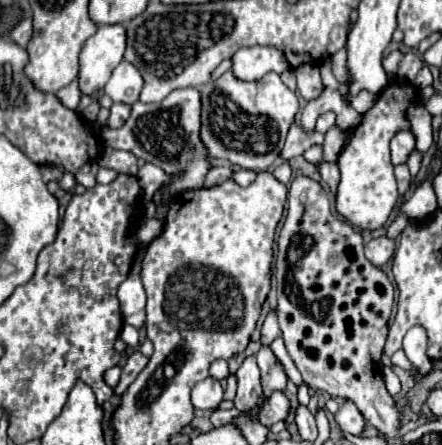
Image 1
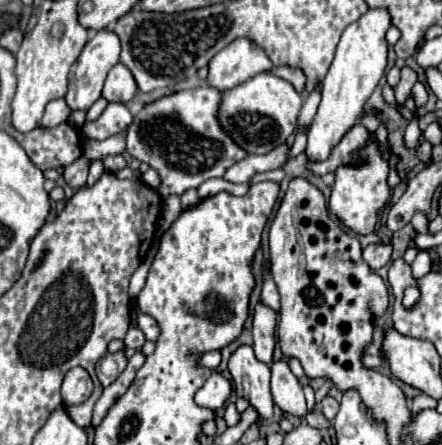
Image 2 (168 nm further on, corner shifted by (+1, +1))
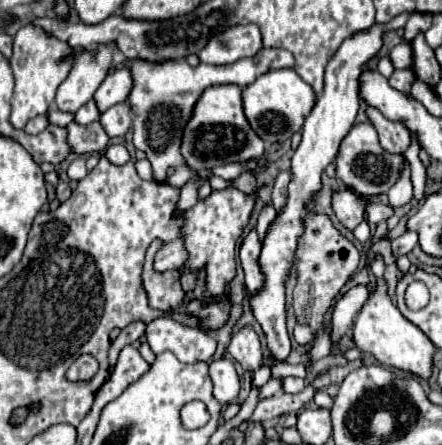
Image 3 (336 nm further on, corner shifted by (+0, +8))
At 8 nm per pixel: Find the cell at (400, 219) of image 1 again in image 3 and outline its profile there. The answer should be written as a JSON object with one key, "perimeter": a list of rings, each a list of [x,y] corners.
{"perimeter":[[[368,202],[364,206],[364,214],[366,214],[366,220],[368,222],[380,222],[380,220],[386,220],[388,216],[392,216],[392,208],[386,206],[386,204],[378,204],[378,202]]]}

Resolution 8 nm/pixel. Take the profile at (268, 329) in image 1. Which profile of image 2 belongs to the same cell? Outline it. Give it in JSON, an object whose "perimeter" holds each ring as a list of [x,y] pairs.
{"perimeter":[[[265,273],[265,285],[263,285],[261,299],[263,299],[263,303],[267,303],[267,307],[271,307],[273,311],[279,311],[279,293],[277,293],[277,287],[269,273]]]}

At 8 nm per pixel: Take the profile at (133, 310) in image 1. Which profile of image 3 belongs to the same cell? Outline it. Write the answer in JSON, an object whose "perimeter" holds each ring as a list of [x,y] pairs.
{"perimeter":[[[168,316],[150,322],[146,326],[146,338],[154,354],[170,350],[180,362],[208,362],[216,350],[214,338],[204,330],[182,326]]]}

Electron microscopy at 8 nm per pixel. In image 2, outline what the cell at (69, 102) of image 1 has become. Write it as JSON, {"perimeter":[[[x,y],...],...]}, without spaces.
{"perimeter":[[[53,99],[45,107],[45,115],[41,119],[41,125],[43,127],[55,127],[55,125],[67,121],[69,115],[71,115],[71,107],[67,107],[65,99]]]}

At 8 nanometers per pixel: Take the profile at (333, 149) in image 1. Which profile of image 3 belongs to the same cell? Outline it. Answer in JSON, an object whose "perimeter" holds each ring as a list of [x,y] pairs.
{"perimeter":[[[370,122],[356,124],[348,136],[340,144],[340,152],[336,156],[336,174],[338,180],[352,192],[370,198],[386,194],[400,178],[400,172],[404,168],[404,154],[390,154],[380,148],[378,134]]]}

